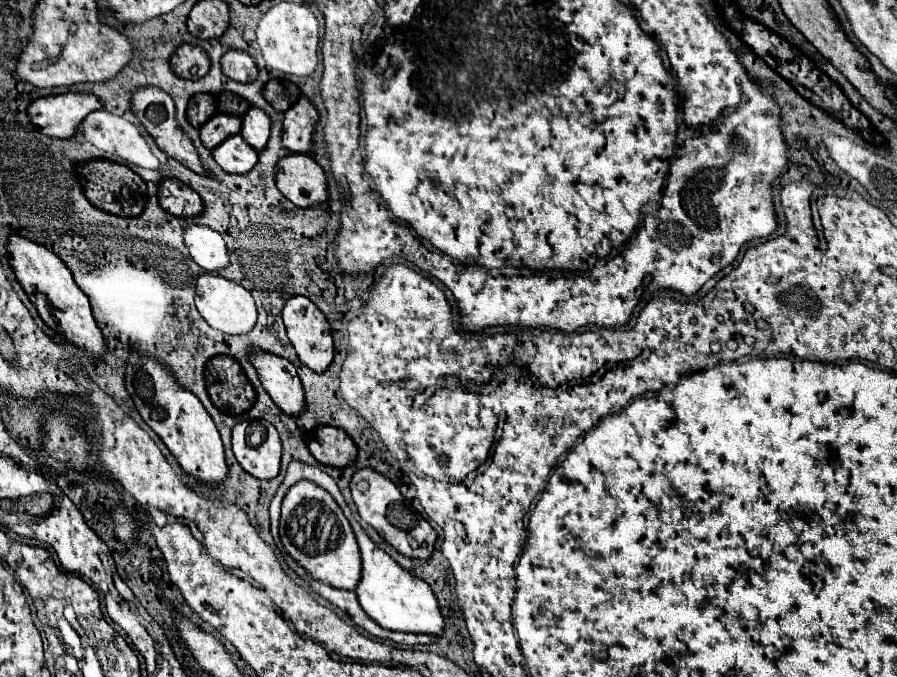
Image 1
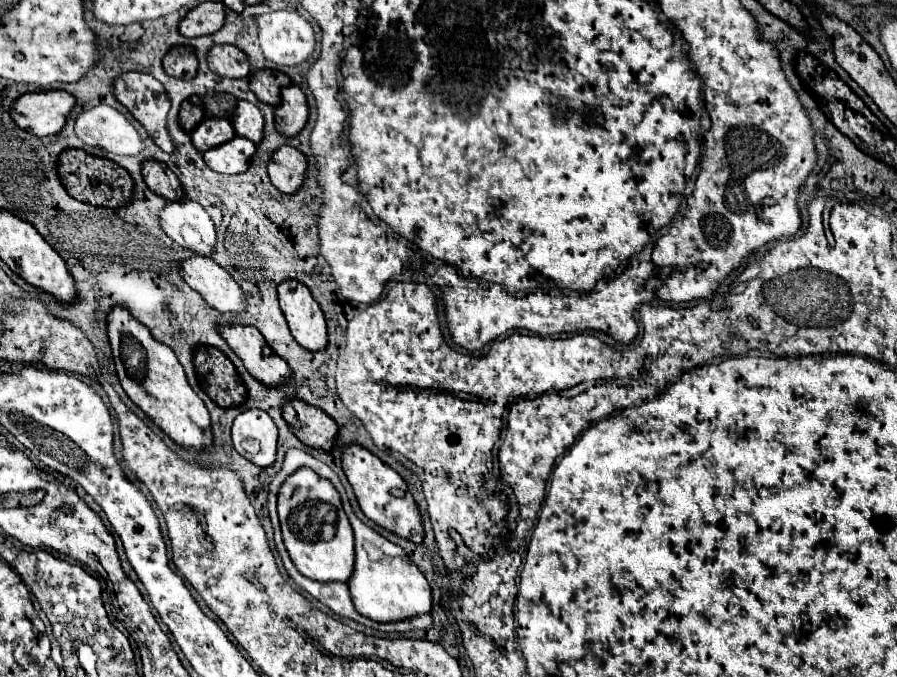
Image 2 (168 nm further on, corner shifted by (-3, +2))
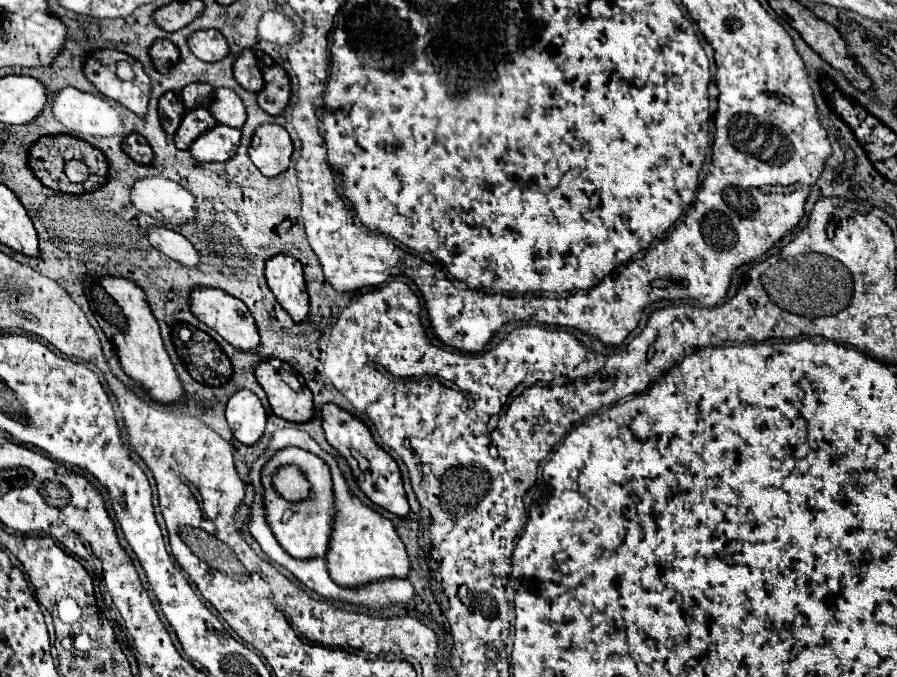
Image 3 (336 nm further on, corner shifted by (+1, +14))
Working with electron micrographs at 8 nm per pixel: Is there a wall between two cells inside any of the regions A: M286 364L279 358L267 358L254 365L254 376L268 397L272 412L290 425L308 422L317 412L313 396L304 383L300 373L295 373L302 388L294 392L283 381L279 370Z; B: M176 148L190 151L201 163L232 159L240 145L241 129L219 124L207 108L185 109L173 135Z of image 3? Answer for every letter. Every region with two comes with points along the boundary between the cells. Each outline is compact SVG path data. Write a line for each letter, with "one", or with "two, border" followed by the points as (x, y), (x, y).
A: one
B: two, border (218, 123), (204, 131), (189, 146), (189, 150)

